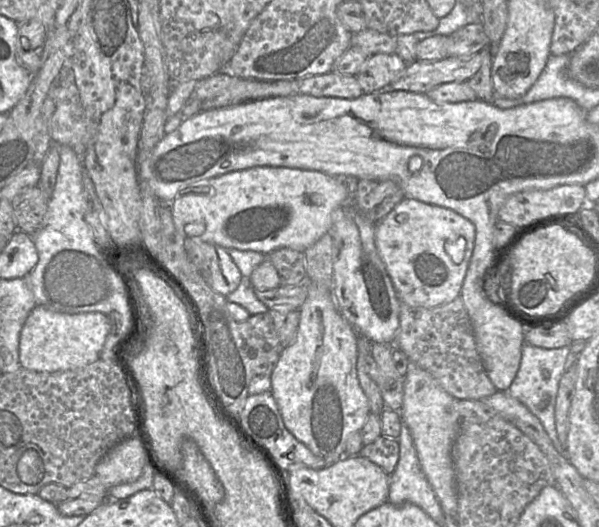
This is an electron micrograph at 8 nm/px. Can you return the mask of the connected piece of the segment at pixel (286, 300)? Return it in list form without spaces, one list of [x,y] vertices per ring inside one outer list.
[[[306,284],[293,287],[280,286],[266,291],[255,289],[255,294],[271,310],[293,311],[299,310],[304,303],[308,295],[308,288]]]

